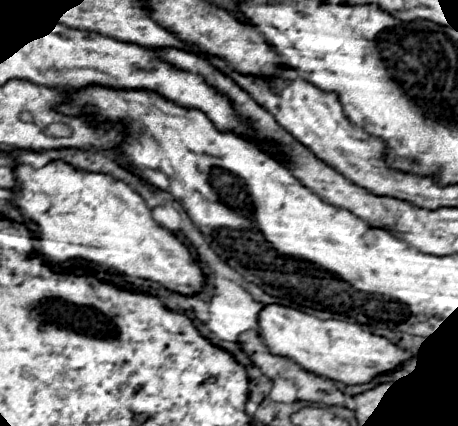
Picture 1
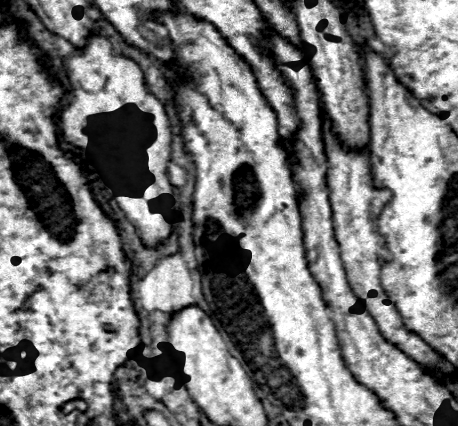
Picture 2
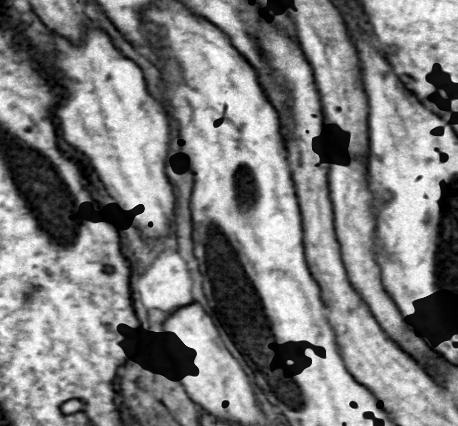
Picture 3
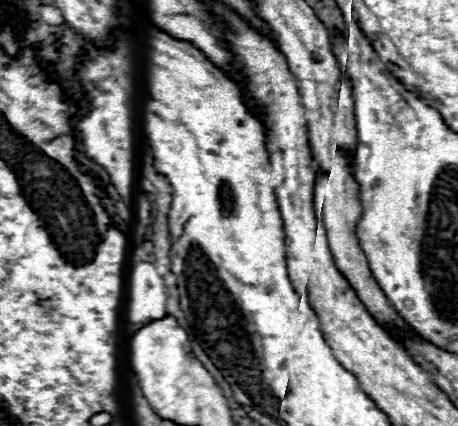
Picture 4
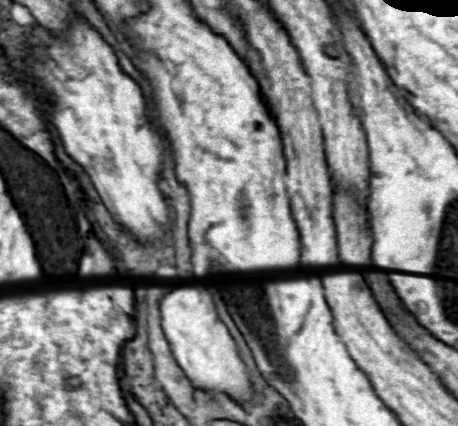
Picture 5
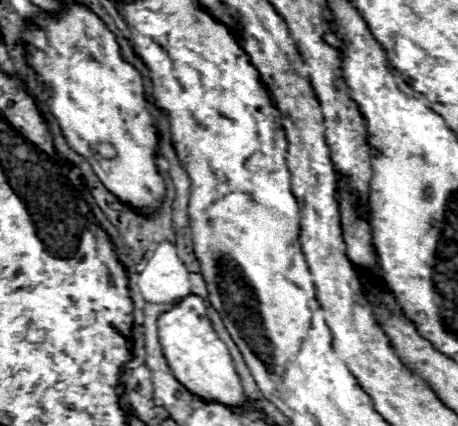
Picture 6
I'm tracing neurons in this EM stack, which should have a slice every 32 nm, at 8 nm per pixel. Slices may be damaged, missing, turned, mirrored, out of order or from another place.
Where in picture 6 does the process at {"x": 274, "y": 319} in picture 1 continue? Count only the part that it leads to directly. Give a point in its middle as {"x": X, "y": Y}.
{"x": 203, "y": 364}

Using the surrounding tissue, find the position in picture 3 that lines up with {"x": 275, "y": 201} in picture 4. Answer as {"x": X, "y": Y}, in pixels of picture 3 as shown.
{"x": 292, "y": 186}

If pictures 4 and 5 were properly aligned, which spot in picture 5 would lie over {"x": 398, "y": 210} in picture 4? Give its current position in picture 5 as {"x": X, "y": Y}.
{"x": 411, "y": 234}

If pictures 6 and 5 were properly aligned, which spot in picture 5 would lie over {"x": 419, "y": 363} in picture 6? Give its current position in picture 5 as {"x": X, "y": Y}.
{"x": 419, "y": 350}

